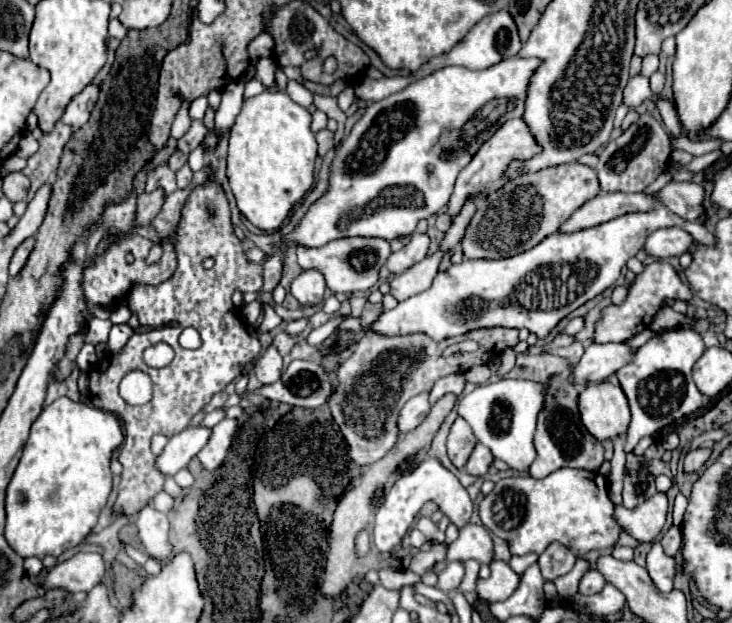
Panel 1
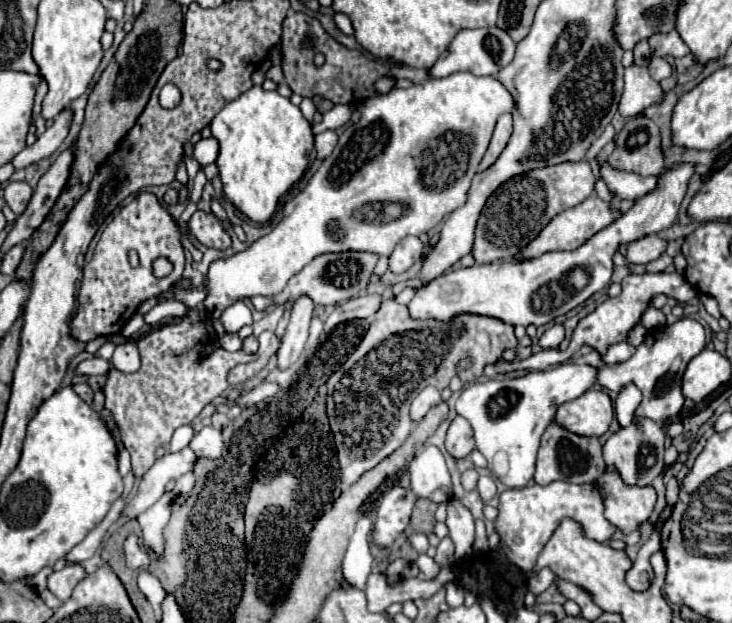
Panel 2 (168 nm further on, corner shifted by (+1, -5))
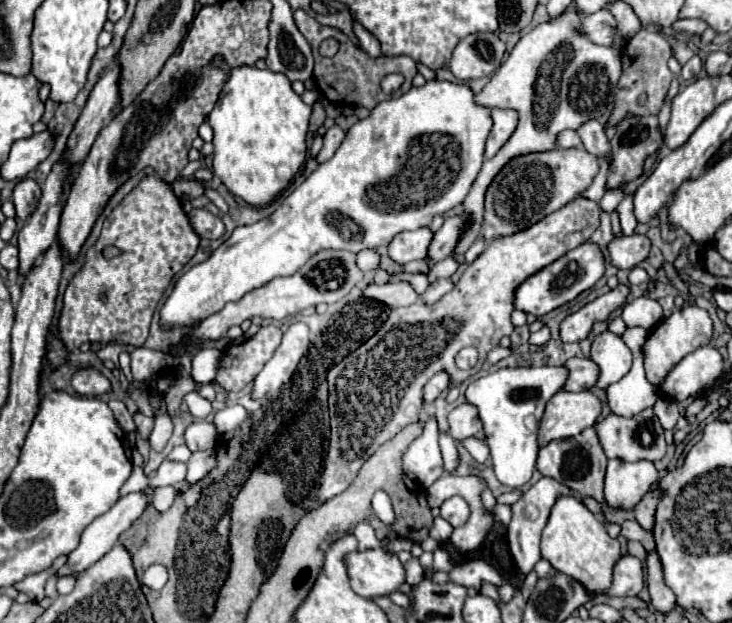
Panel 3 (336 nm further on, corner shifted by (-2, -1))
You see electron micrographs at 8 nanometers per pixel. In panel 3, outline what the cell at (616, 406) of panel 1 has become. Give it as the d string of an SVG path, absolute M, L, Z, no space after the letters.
M558 391L546 405L540 423L540 445L550 439L566 439L592 427L602 413L602 403L592 391Z

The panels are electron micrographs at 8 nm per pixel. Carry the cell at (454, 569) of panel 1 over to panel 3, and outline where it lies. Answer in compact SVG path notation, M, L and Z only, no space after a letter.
M384 549L354 551L346 559L352 589L366 599L390 595L406 581L406 571L400 559L388 555Z

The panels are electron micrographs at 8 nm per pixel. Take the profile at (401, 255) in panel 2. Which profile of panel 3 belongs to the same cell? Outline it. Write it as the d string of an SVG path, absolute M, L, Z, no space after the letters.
M422 227L416 231L402 231L392 239L388 247L388 255L400 265L408 261L424 259L430 239L432 239L432 231L428 227Z

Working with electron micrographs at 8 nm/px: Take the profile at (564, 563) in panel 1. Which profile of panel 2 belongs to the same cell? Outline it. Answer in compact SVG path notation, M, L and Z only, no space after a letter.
M545 567L545 569L541 569L535 577L531 577L529 579L529 591L533 593L533 595L539 595L539 593L543 593L551 583L555 581L555 573L549 569L549 567Z

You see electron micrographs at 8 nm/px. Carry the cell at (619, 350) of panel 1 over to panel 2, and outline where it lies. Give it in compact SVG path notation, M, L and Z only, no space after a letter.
M561 363L545 371L529 371L527 375L517 377L517 379L489 379L485 383L467 385L457 399L457 413L469 419L475 431L477 449L485 455L487 469L491 471L491 475L509 489L525 487L533 479L533 473L535 473L535 455L539 449L539 439L545 427L553 421L557 407L565 401L571 401L583 395L595 383L595 375L597 375L597 369L591 365Z

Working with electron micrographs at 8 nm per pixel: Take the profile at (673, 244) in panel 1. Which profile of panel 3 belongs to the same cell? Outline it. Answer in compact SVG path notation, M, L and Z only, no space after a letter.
M630 235L630 237L616 237L608 245L610 261L618 269L632 269L642 263L650 253L650 239L646 235Z

